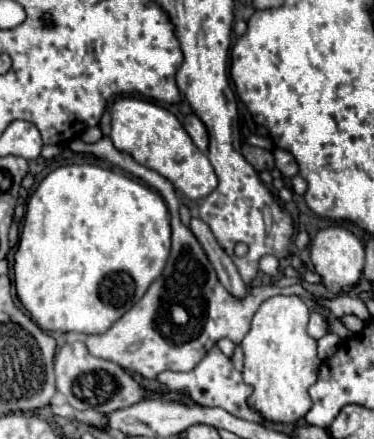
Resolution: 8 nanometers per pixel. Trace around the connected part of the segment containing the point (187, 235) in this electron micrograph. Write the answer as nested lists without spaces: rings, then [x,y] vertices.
[[[77,138],[77,140],[73,140],[73,150],[75,150],[75,152],[91,152],[91,154],[95,154],[95,156],[99,156],[99,158],[105,158],[105,160],[109,160],[109,162],[121,166],[123,170],[131,172],[133,176],[141,178],[143,182],[151,184],[151,186],[157,188],[159,194],[165,198],[165,202],[167,202],[167,206],[169,206],[169,214],[171,214],[171,254],[169,254],[167,264],[165,264],[165,268],[163,268],[163,274],[161,274],[163,278],[157,278],[157,280],[149,286],[149,290],[145,292],[145,296],[143,296],[121,320],[117,320],[117,324],[113,324],[113,326],[109,328],[109,332],[105,332],[105,334],[101,334],[101,336],[87,336],[87,338],[85,338],[85,344],[87,344],[89,354],[93,354],[93,356],[97,356],[97,358],[103,358],[103,360],[111,360],[111,362],[119,364],[119,366],[121,366],[123,370],[127,370],[127,372],[137,372],[137,374],[141,374],[145,380],[155,380],[157,374],[161,374],[161,372],[165,372],[165,370],[171,370],[171,372],[189,372],[189,370],[193,370],[193,368],[203,360],[203,356],[205,356],[221,338],[229,338],[229,340],[233,340],[235,344],[241,344],[241,340],[245,338],[245,334],[247,334],[249,328],[251,328],[251,318],[253,318],[253,314],[257,312],[259,304],[261,304],[263,300],[275,296],[275,294],[281,294],[279,286],[259,286],[259,288],[253,288],[253,290],[247,294],[245,300],[237,300],[237,298],[229,296],[229,292],[227,292],[227,290],[221,286],[221,282],[217,280],[217,274],[215,274],[215,270],[213,270],[213,266],[211,266],[211,262],[209,262],[209,258],[207,258],[207,254],[205,254],[205,250],[201,248],[199,240],[197,240],[195,234],[179,220],[179,206],[181,206],[181,202],[179,202],[179,198],[175,196],[175,188],[173,188],[163,176],[159,176],[157,172],[153,172],[153,170],[149,170],[149,168],[137,164],[129,154],[119,152],[109,138],[101,138],[101,140],[95,142],[95,144],[85,144],[85,142],[81,142],[81,140]]]

